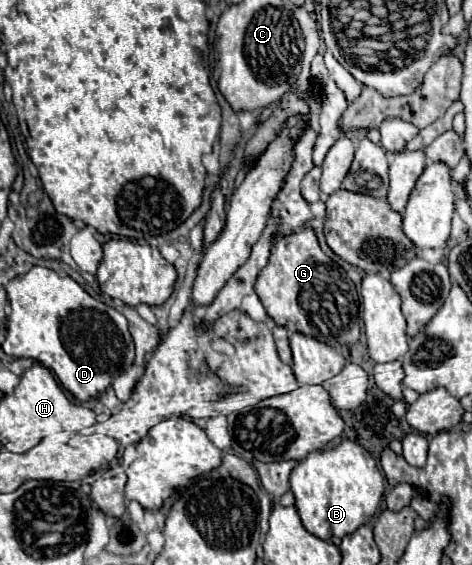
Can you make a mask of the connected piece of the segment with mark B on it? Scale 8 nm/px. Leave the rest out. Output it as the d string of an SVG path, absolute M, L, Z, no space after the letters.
M348 439L334 449L310 453L290 475L296 509L306 531L324 541L354 533L358 527L372 521L380 507L384 485L386 479L372 455Z

